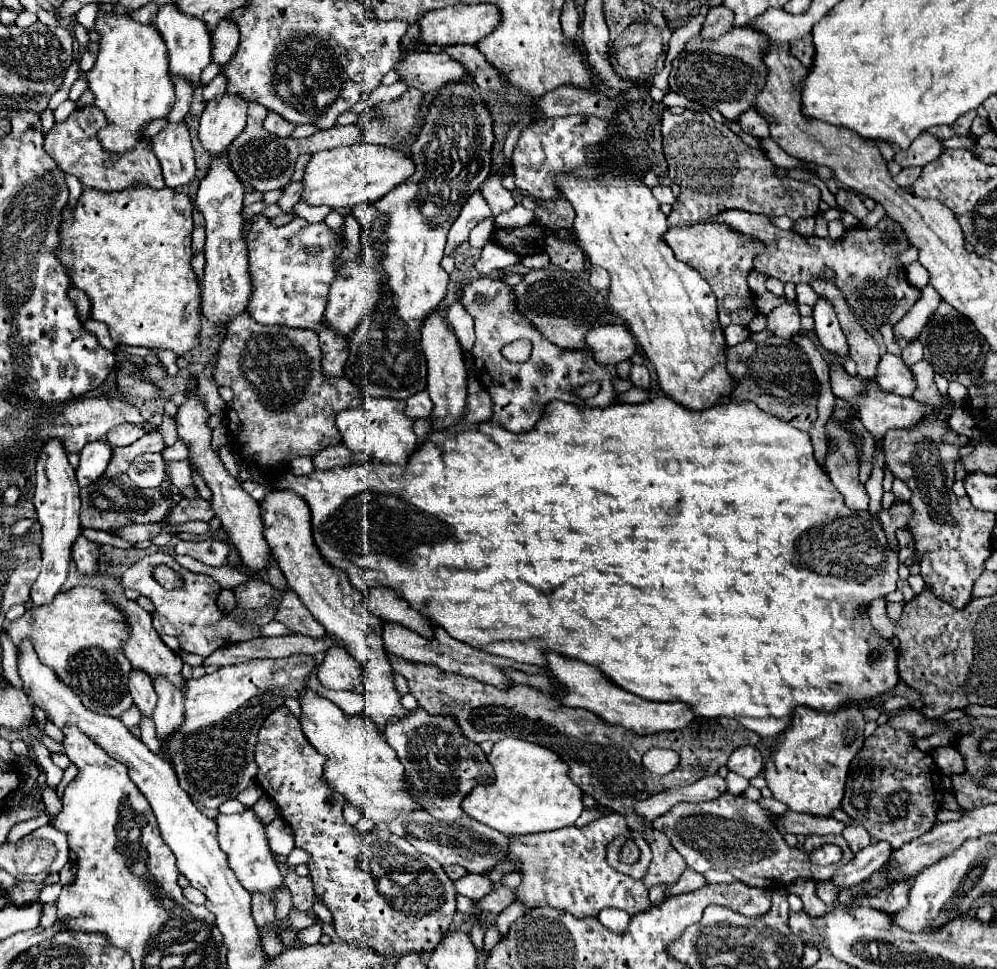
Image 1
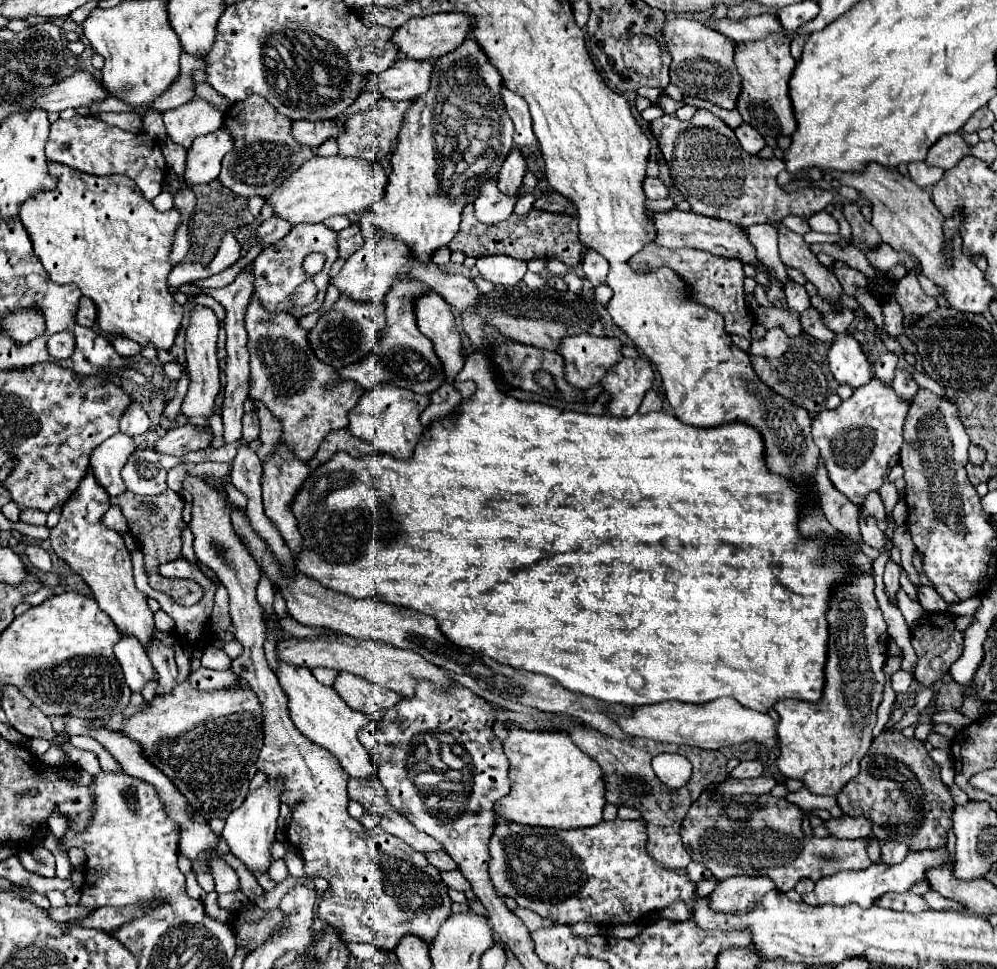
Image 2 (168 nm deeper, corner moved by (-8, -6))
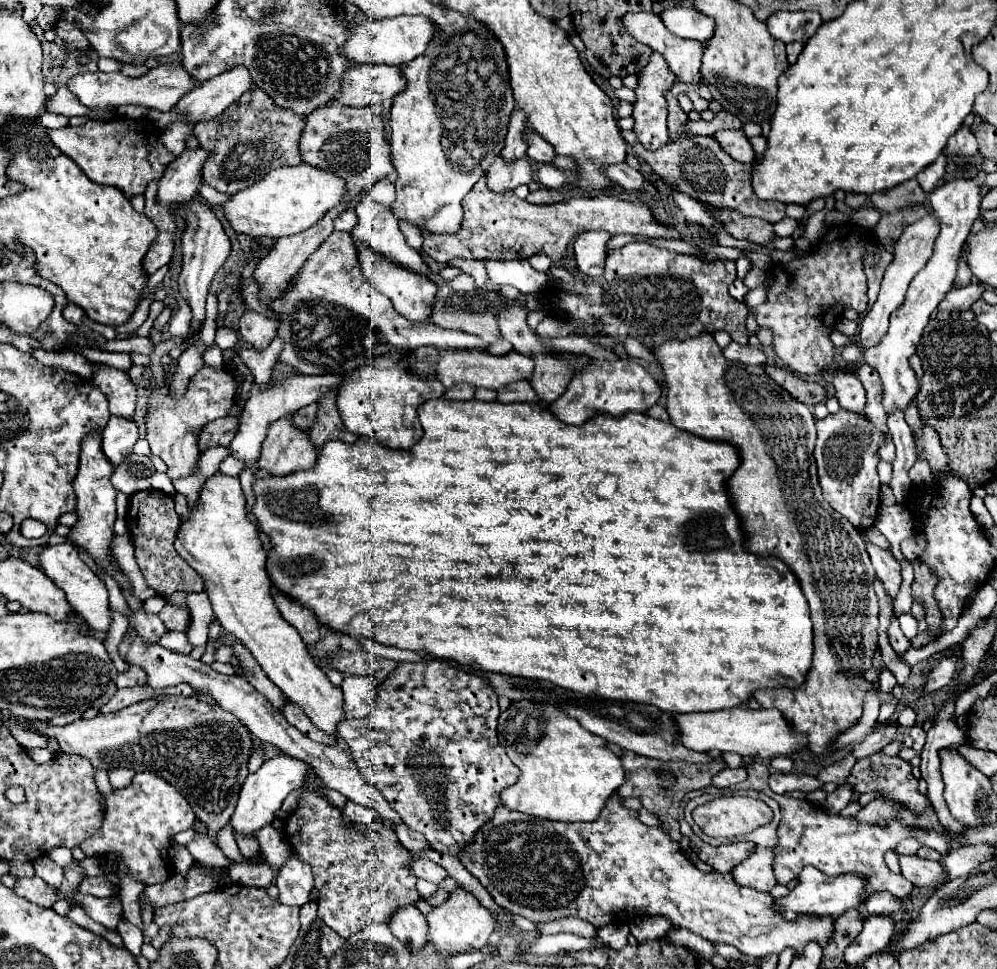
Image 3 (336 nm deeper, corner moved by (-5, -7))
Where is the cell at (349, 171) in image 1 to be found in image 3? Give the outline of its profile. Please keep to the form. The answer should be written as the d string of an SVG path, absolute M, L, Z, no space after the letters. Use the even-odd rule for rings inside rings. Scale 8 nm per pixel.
M298 164L270 170L262 180L240 190L238 194L232 194L222 204L222 210L236 234L250 238L282 238L300 234L314 226L326 210L334 208L342 200L344 192L346 186L336 174L310 164Z

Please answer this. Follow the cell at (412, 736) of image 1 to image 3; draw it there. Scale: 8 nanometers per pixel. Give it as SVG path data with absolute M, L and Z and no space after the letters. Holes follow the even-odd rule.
M430 660L430 662L400 662L398 668L394 668L386 680L378 686L378 698L376 698L376 708L362 720L342 720L336 726L338 736L348 744L350 754L354 758L354 762L358 764L358 768L362 770L364 778L368 784L372 784L374 788L380 790L380 794L386 798L386 802L392 806L394 812L398 812L398 816L402 818L402 822L410 828L420 832L434 850L442 852L442 854L450 854L450 856L458 856L462 846L470 844L474 840L476 830L486 824L492 816L496 806L500 804L500 792L508 786L512 786L514 782L518 782L520 778L520 770L510 762L510 758L506 756L504 748L498 746L498 734L496 734L496 724L498 724L498 716L500 716L500 708L498 708L498 696L494 692L494 688L490 686L490 682L484 676L478 674L470 674L466 670L462 670L460 666L454 666L450 662L440 662L440 660Z

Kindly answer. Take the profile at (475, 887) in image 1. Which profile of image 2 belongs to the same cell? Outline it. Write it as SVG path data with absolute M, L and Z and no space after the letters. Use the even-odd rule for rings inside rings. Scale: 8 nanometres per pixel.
M449 871L449 873L441 873L443 881L451 887L451 889L457 889L457 891L471 891L471 885L469 881L465 881L465 877L459 873L459 871Z

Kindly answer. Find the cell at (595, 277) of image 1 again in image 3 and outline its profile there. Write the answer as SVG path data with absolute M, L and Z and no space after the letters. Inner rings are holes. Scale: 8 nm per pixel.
M588 230L588 232L582 232L574 240L576 262L584 274L588 274L588 276L602 274L608 240L610 240L610 234L604 230ZM594 270L600 270L600 272L594 272Z

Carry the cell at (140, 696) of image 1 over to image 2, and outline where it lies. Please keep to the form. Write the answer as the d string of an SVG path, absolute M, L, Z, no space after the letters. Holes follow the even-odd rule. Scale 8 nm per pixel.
M123 637L115 645L115 655L123 667L125 681L131 687L131 691L141 693L145 683L153 681L153 675L155 675L155 669L143 645L139 645L139 641L133 641L133 637Z

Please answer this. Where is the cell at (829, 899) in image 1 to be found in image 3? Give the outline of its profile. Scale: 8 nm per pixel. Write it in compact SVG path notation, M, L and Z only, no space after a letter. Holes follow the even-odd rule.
M806 866L798 876L798 884L790 890L788 896L774 900L774 912L784 916L786 920L796 920L800 916L826 916L838 918L848 908L858 908L862 902L862 880L856 874L850 876L826 876L814 866Z

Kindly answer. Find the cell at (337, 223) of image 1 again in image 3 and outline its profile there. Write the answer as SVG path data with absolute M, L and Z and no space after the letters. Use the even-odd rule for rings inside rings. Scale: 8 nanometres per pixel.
M334 230L320 246L314 250L308 260L302 264L298 274L292 278L286 292L272 300L270 304L260 298L260 286L254 282L254 278L244 280L240 290L242 302L252 308L258 314L264 314L268 318L278 320L278 336L284 340L284 350L280 352L278 360L292 366L300 374L334 374L334 376L346 376L358 366L364 366L370 358L382 356L390 352L392 348L408 348L416 350L422 346L434 346L438 350L486 350L488 344L482 338L476 338L472 334L466 334L462 330L448 330L434 326L430 322L410 322L400 312L394 310L392 302L376 290L374 284L368 282L368 278L362 274L356 258L356 246L350 232L338 232Z

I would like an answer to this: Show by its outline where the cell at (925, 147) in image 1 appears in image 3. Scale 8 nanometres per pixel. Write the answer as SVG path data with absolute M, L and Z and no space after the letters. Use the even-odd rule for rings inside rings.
M962 126L946 144L946 150L944 154L950 158L950 156L958 156L958 158L978 158L978 142L976 142L976 136L972 132L972 128L968 126Z

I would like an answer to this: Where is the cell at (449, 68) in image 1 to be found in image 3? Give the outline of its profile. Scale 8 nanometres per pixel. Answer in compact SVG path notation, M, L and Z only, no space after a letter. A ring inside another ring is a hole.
M350 66L342 74L340 92L332 102L342 106L370 106L390 104L394 94L406 88L400 68L394 66Z

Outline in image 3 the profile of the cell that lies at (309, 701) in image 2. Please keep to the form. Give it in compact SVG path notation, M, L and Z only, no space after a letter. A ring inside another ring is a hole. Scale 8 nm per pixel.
M216 472L204 482L196 506L176 532L174 548L204 580L216 620L250 650L288 700L296 702L320 730L334 734L334 726L344 718L342 688L328 680L308 654L300 634L278 612L264 568L266 550L258 538L258 526L246 516L246 498L236 476Z

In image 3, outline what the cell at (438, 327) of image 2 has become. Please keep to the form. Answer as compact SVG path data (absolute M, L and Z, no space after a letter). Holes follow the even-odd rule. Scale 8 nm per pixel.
M354 240L354 246L356 246L356 254L358 254L358 262L360 262L360 268L364 272L364 276L384 294L392 300L394 308L408 320L414 320L414 322L428 322L430 320L430 310L432 310L432 304L434 304L434 298L436 298L436 290L438 286L426 278L424 274L418 274L402 264L396 264L388 258L384 258L382 254L376 254L370 246L366 246L362 240Z

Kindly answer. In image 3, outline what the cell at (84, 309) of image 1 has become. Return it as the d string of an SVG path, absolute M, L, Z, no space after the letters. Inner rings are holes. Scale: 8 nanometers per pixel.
M68 304L64 310L62 310L62 316L72 322L72 324L80 324L82 318L84 318L84 310L80 306L74 306L74 304Z

